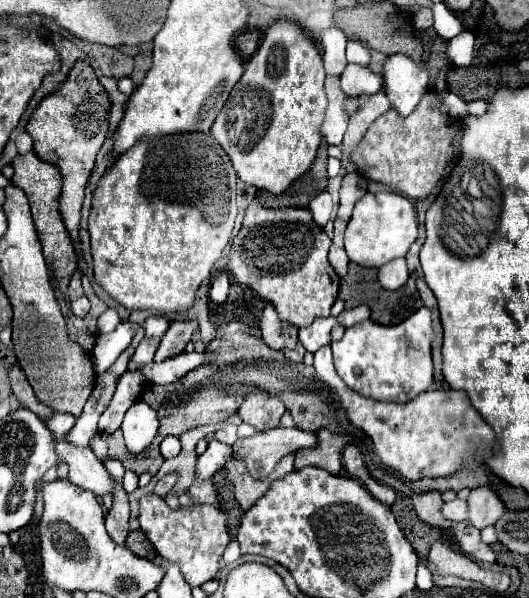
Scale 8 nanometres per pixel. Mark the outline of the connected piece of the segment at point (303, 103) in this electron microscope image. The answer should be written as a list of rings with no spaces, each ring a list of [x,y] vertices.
[[[286,18],[274,20],[264,32],[258,52],[246,62],[242,78],[232,88],[210,130],[244,182],[272,194],[282,194],[312,166],[322,140],[320,124],[326,110],[324,78],[322,56],[304,30]]]

